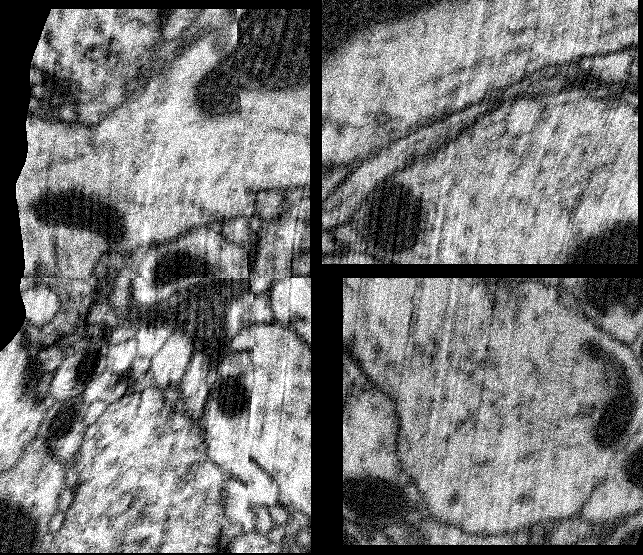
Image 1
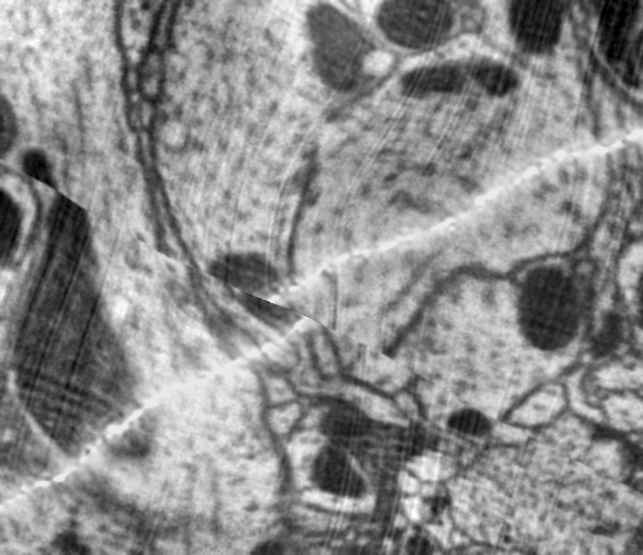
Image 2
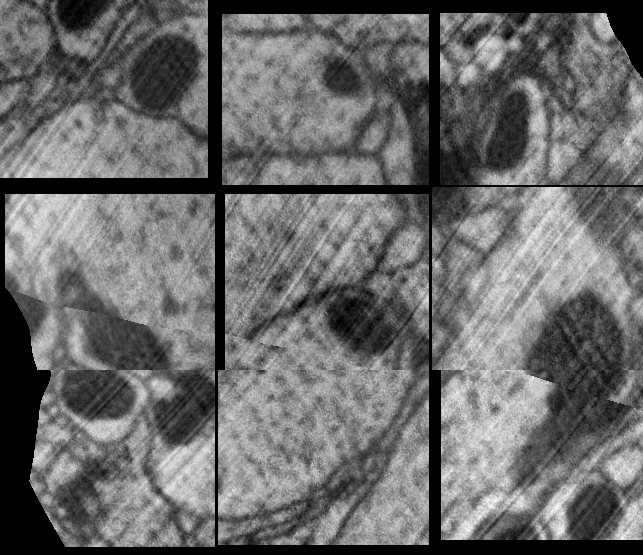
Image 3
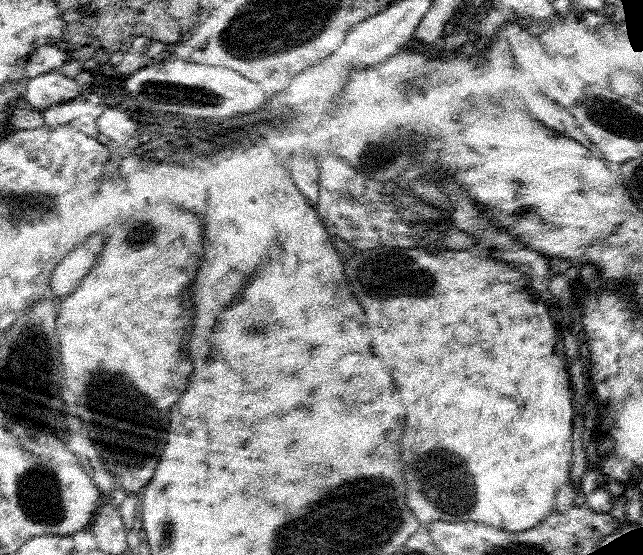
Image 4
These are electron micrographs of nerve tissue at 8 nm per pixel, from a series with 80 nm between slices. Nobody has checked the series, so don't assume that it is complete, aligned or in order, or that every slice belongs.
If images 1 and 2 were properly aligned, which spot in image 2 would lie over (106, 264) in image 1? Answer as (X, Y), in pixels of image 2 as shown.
(317, 546)

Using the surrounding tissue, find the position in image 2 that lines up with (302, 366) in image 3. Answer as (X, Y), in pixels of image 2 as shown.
(271, 178)

